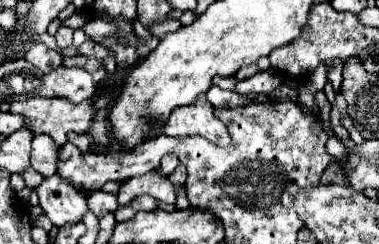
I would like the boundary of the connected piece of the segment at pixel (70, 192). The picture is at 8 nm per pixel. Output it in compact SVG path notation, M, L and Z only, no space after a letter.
M60 175L46 177L38 185L36 195L40 199L40 207L56 227L80 223L82 215L88 211L86 195L78 193L70 183L64 183Z

